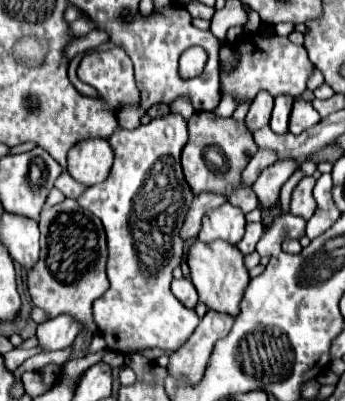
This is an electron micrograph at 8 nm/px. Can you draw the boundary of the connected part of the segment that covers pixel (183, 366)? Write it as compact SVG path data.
M210 309L202 317L200 325L190 335L190 339L170 355L168 373L174 377L186 375L190 381L200 381L216 341L230 333L232 321L232 315Z

